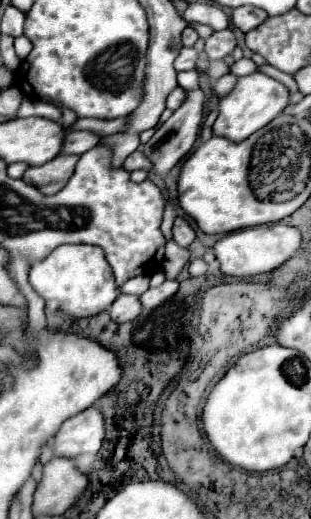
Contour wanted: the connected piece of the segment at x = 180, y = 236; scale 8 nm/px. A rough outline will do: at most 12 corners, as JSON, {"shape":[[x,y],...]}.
{"shape":[[183,216],[175,218],[173,238],[187,248],[195,240],[195,230]]}

